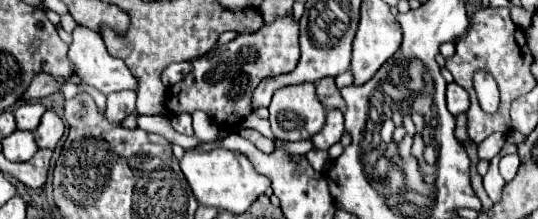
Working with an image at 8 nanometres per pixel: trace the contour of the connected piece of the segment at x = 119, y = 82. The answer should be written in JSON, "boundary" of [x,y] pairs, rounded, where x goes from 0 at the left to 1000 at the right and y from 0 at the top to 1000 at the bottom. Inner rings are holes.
{"boundary":[[[143,114],[136,132],[136,187],[128,205],[125,269],[139,306],[139,352],[147,361],[147,397],[165,388],[165,397],[177,397],[180,416],[188,416],[191,434],[199,434],[206,416],[225,416],[225,406],[255,406],[255,370],[243,342],[232,279],[225,279],[217,260],[206,260],[195,224],[195,196],[191,196],[188,160],[154,123],[154,114]]]}

